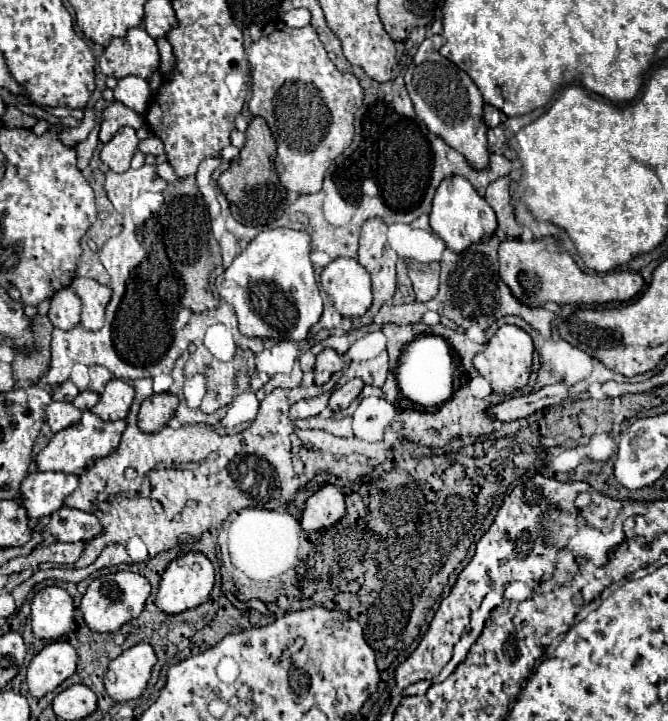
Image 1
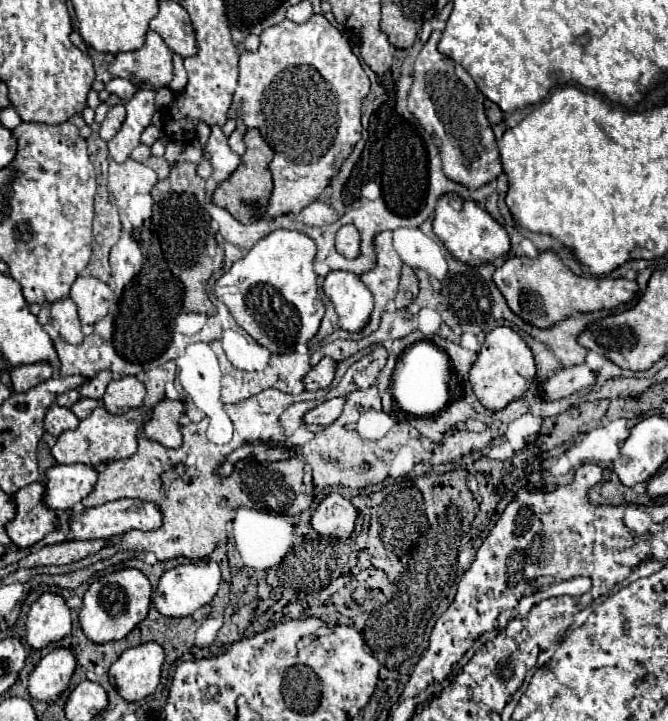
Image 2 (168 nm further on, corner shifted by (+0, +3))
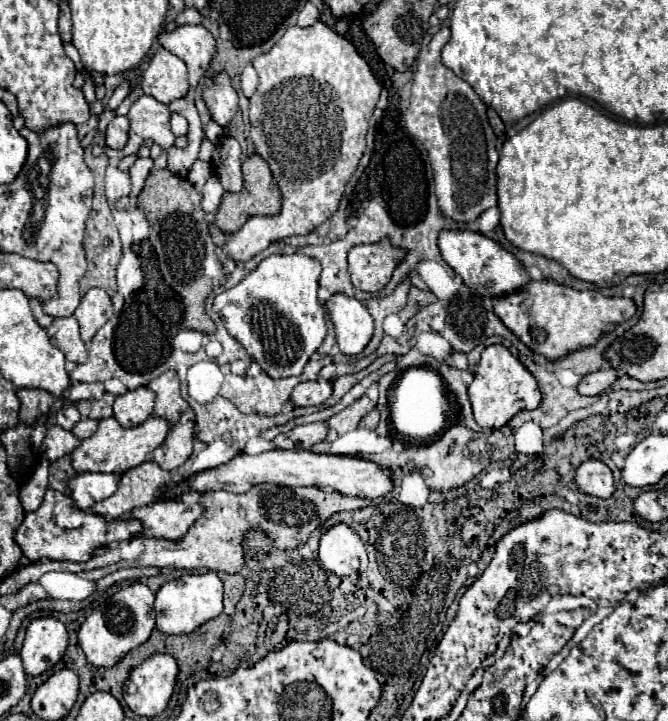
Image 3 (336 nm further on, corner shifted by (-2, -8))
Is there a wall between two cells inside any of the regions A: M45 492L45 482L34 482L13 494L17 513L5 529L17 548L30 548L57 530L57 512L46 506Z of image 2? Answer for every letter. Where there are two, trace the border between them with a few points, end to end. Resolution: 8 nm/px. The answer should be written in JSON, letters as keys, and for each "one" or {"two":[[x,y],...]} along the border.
{"A":"one"}

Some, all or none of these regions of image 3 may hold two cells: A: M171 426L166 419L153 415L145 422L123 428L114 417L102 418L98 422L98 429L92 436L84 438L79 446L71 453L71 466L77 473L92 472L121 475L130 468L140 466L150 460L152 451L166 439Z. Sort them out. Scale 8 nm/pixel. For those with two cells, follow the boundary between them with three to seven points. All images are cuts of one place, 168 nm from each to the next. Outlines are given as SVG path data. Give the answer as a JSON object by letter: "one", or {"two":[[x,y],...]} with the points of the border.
{"A":"one"}

